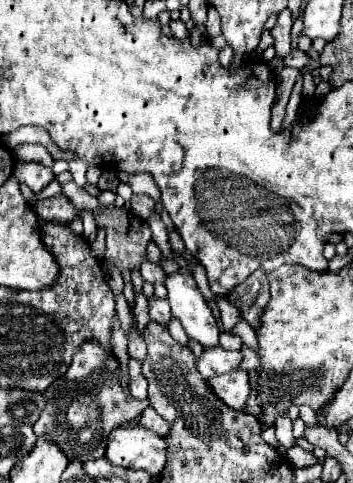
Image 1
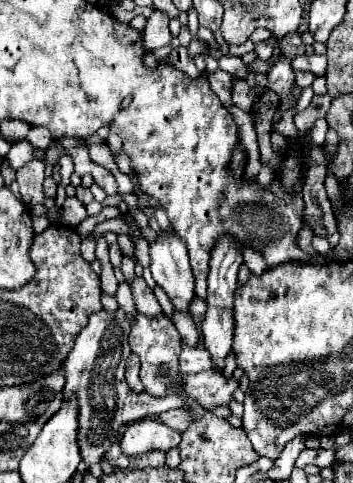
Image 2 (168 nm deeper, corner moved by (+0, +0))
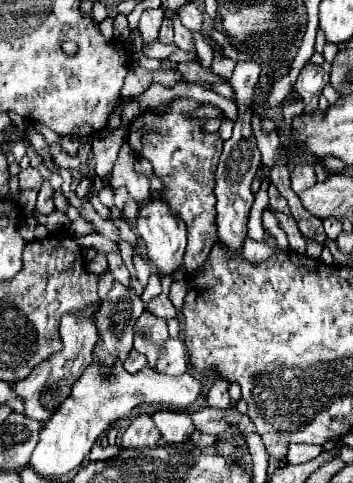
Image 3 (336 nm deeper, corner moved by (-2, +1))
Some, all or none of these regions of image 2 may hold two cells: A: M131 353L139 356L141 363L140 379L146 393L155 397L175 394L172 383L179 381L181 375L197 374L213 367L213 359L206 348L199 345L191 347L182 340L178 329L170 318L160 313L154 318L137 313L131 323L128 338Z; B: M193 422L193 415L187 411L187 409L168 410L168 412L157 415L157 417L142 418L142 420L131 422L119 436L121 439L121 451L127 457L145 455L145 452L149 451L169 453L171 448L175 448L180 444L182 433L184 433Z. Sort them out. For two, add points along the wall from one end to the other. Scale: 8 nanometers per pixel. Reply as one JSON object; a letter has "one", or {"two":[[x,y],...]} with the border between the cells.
{"A":{"two":[[182,340],[178,355],[178,368],[181,374]]},"B":{"two":[[156,418],[169,427],[181,433]]}}

